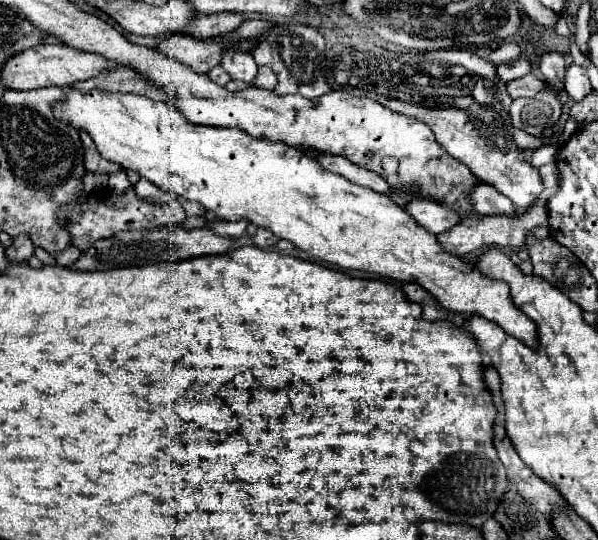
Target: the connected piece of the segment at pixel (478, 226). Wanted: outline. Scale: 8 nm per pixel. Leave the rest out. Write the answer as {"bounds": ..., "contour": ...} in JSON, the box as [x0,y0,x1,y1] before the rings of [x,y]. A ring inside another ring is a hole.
{"bounds":[437,201,547,257],"contour":[[[535,201],[523,213],[523,217],[517,217],[517,219],[511,219],[511,217],[477,217],[477,215],[465,217],[451,231],[439,233],[437,239],[445,251],[463,257],[463,255],[469,255],[469,253],[485,249],[485,247],[521,247],[521,245],[525,245],[527,231],[531,231],[535,227],[547,227],[547,203],[545,201]]]}

